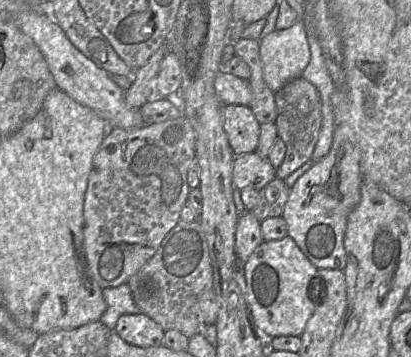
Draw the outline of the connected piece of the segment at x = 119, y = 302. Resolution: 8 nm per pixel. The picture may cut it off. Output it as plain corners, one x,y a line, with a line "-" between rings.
127,283
117,287
104,288
102,289
102,295
106,301
107,308
100,321
113,332
115,332
116,323
120,316
141,313

